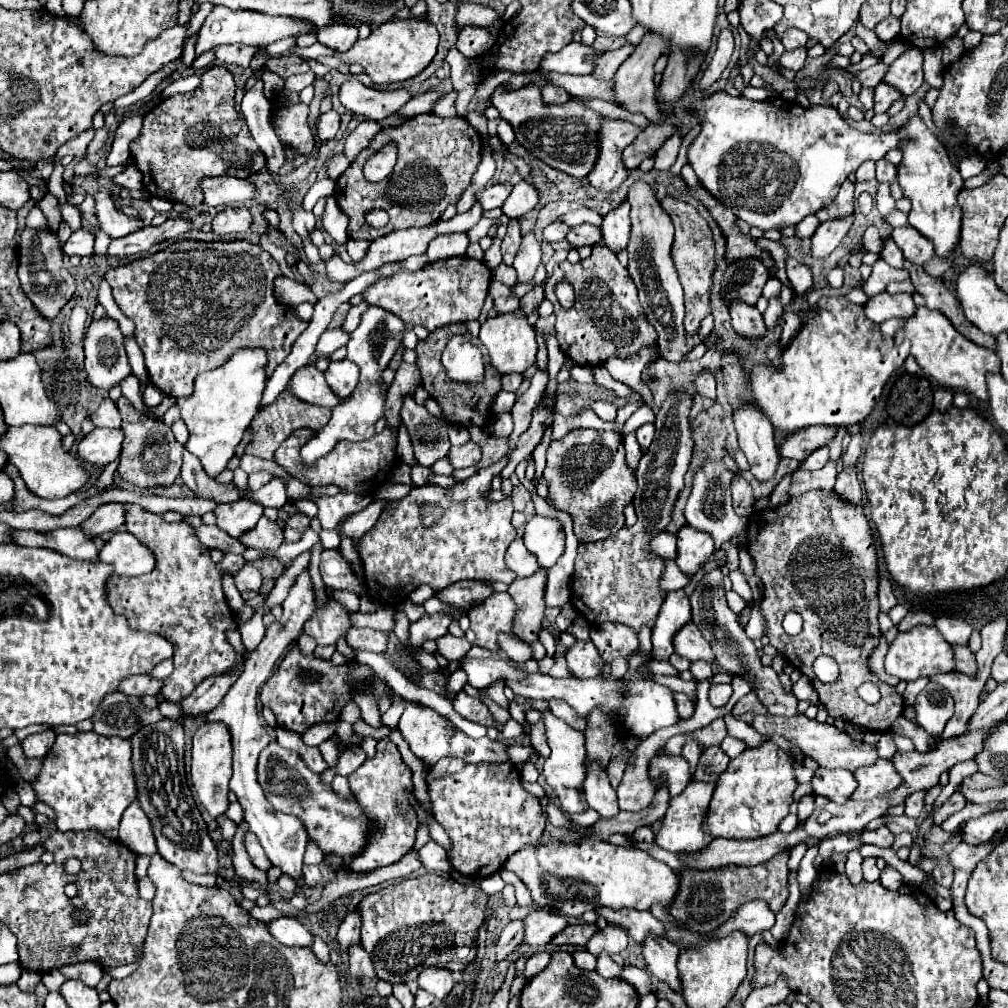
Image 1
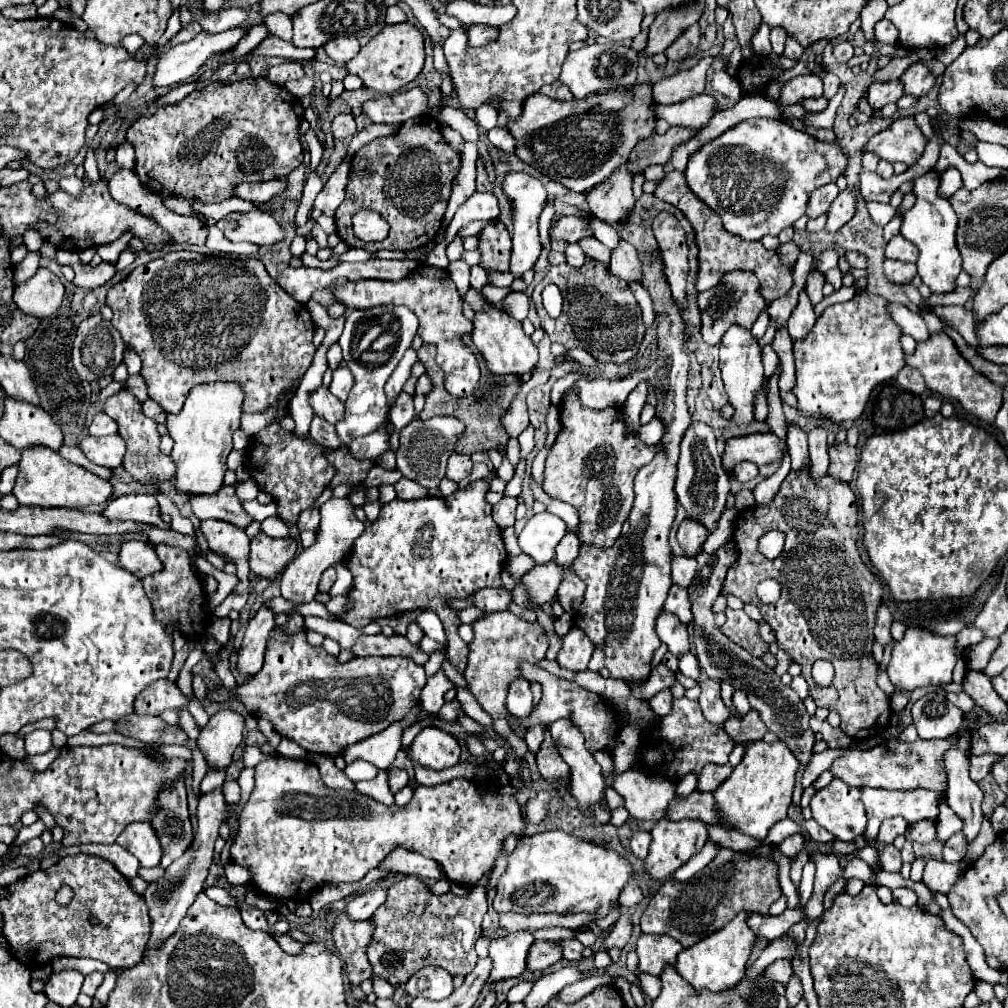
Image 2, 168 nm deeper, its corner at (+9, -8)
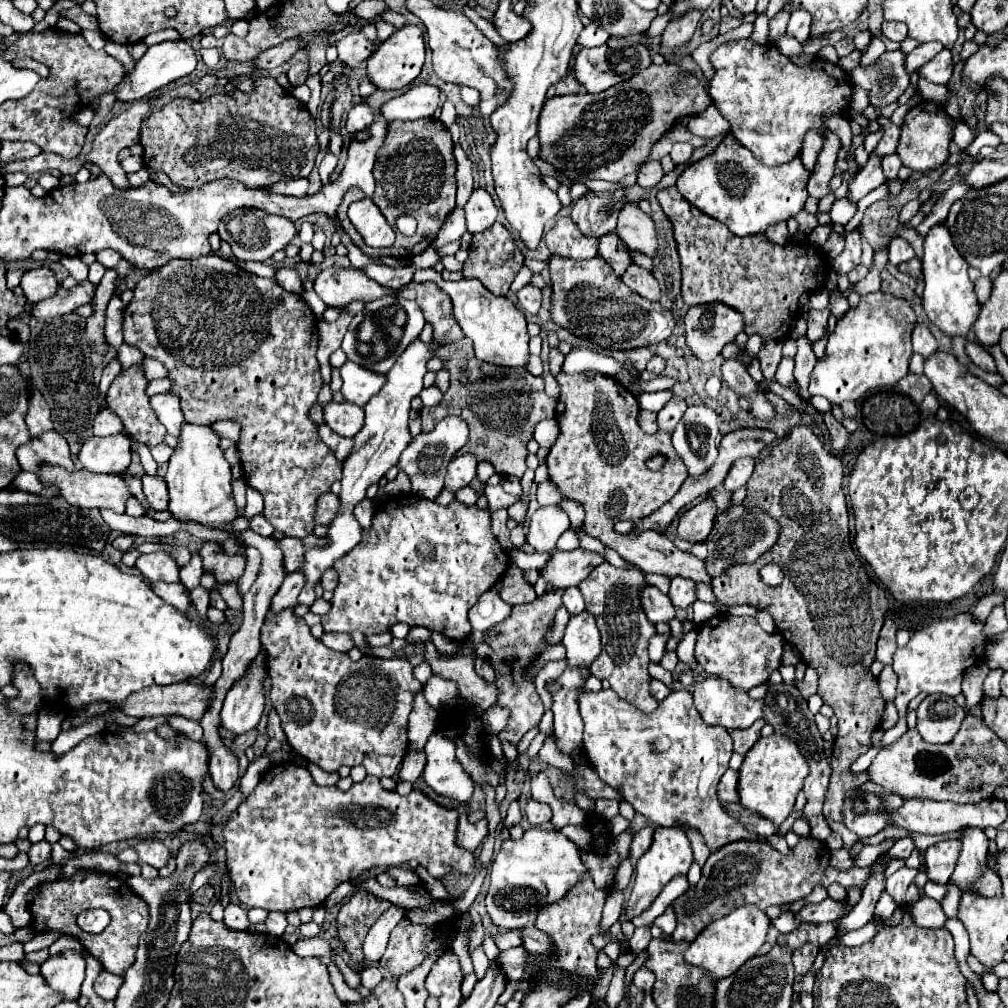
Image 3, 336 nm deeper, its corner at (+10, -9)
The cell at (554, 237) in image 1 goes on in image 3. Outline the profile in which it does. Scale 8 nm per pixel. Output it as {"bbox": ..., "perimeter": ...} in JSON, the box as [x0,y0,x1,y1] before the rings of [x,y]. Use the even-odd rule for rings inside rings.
{"bbox":[571,189,623,237],"perimeter":[[[623,189],[609,193],[593,193],[579,197],[573,205],[571,219],[587,237],[603,237],[615,229],[619,207],[623,207]]]}

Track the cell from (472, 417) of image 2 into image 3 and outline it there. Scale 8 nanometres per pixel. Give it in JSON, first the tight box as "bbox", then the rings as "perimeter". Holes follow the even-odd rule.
{"bbox":[421,337,555,477],"perimeter":[[[465,337],[463,341],[455,345],[443,345],[435,351],[435,357],[443,361],[443,369],[451,375],[451,385],[447,393],[443,395],[443,401],[435,407],[423,407],[421,423],[423,431],[431,431],[437,421],[441,421],[447,415],[459,415],[469,425],[469,441],[461,449],[463,455],[471,453],[477,457],[477,461],[491,461],[495,471],[511,473],[515,477],[523,477],[527,465],[527,449],[525,443],[533,437],[533,427],[543,419],[555,417],[555,399],[549,399],[543,391],[543,379],[533,377],[527,369],[505,369],[495,367],[491,363],[483,363],[473,355],[473,343]],[[467,365],[469,371],[469,385],[475,387],[463,387],[459,385],[459,369]],[[453,369],[455,369],[455,381],[453,381]]]}

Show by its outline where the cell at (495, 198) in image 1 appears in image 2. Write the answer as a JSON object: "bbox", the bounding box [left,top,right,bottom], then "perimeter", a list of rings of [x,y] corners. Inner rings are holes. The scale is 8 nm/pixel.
{"bbox":[444,192,500,244],"perimeter":[[[474,192],[474,194],[458,208],[458,212],[454,214],[452,222],[450,222],[448,228],[446,228],[446,238],[444,238],[444,242],[450,244],[450,242],[456,238],[456,232],[458,232],[464,224],[468,224],[468,222],[472,222],[472,220],[492,222],[492,220],[498,218],[498,212],[500,212],[500,210],[498,210],[498,200],[496,200],[494,194],[490,194],[490,192]]]}

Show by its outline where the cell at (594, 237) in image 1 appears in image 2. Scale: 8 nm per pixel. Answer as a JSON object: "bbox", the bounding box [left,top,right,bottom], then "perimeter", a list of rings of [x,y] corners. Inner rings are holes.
{"bbox":[578,238,612,264],"perimeter":[[[582,238],[578,244],[582,246],[582,250],[586,252],[588,258],[592,258],[592,260],[600,260],[600,262],[604,262],[604,264],[610,262],[610,254],[612,254],[612,250],[606,248],[606,246],[604,246],[602,242],[598,242],[596,238]]]}

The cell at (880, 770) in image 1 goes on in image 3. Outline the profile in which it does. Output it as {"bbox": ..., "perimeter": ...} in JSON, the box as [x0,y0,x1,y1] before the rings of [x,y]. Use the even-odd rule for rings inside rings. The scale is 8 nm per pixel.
{"bbox":[889,799,1007,833],"perimeter":[[[903,799],[903,805],[899,809],[895,809],[889,815],[889,821],[895,827],[901,827],[909,833],[951,833],[951,831],[961,831],[963,827],[999,827],[1007,817],[1007,809],[1003,801],[997,799],[983,799],[981,803],[967,803],[967,805],[959,805],[959,803],[951,803],[951,801],[933,801],[933,799]]]}

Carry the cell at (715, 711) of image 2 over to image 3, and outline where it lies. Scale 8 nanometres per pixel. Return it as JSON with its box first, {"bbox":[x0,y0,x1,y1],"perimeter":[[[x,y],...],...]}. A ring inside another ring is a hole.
{"bbox":[693,677,763,729],"perimeter":[[[707,677],[701,683],[695,683],[693,687],[693,699],[695,699],[695,707],[701,715],[701,719],[707,725],[721,725],[725,729],[747,729],[751,727],[757,719],[763,717],[761,711],[761,701],[751,699],[745,691],[739,691],[735,687],[731,687],[731,683],[727,683],[725,679],[715,679],[715,677]]]}

